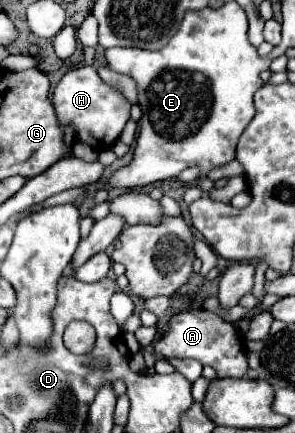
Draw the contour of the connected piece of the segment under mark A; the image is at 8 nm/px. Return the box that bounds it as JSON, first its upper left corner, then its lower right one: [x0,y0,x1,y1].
[154,307,248,379]

